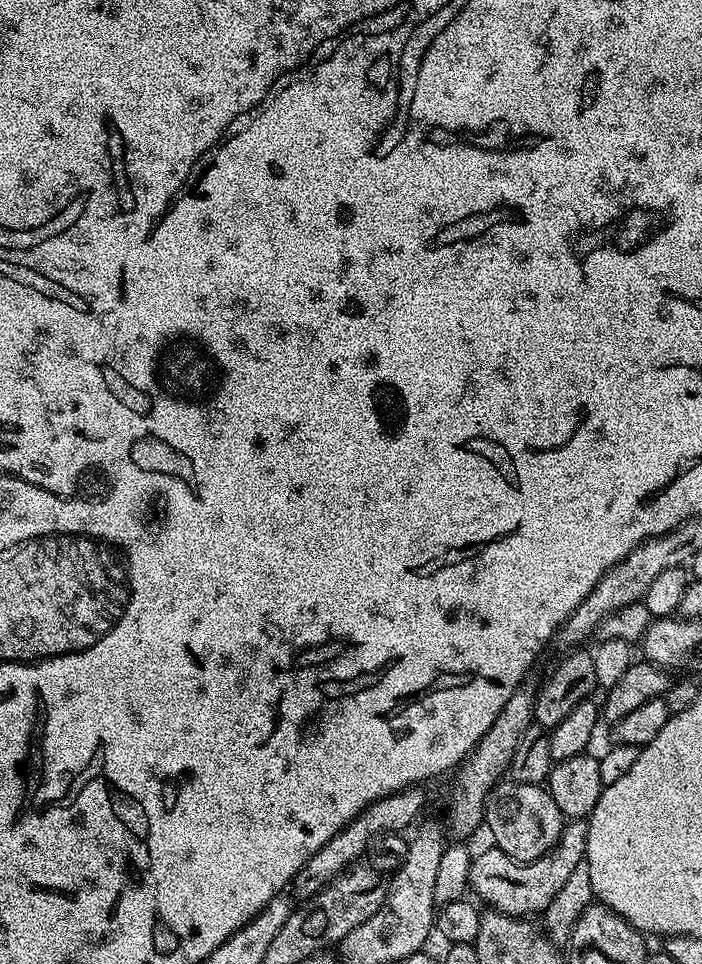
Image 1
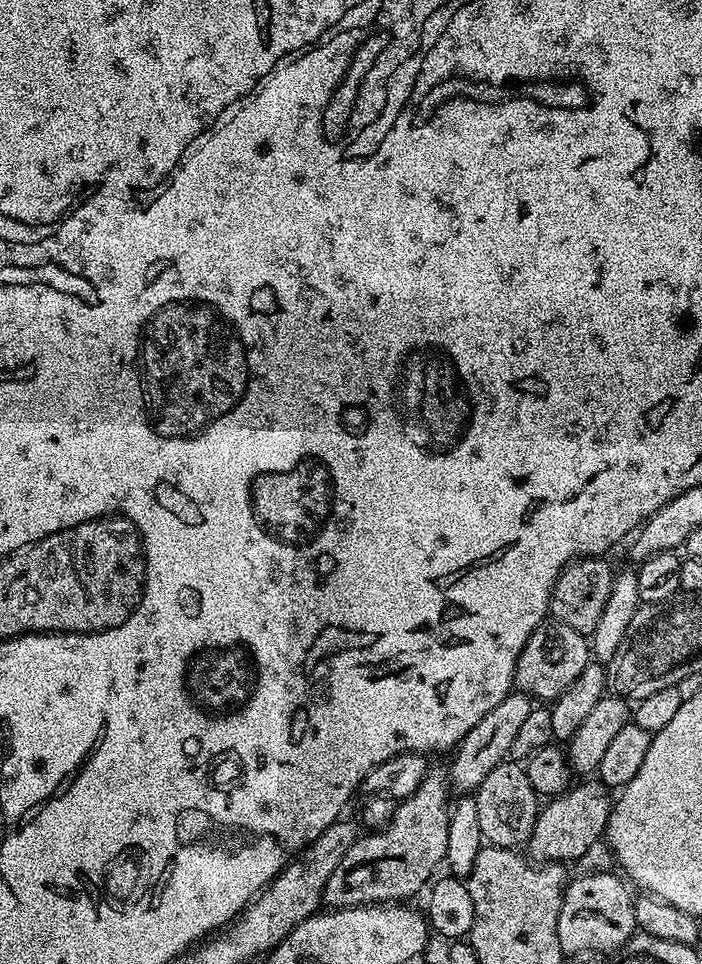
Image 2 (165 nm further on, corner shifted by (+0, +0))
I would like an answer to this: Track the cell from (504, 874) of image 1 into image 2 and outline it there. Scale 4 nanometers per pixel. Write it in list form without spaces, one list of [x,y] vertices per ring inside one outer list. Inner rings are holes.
[[[588,778],[585,784],[573,783],[563,796],[549,799],[536,814],[536,825],[526,848],[536,862],[575,862],[587,848],[598,842],[608,831],[608,819],[614,803],[610,790],[599,779]]]

